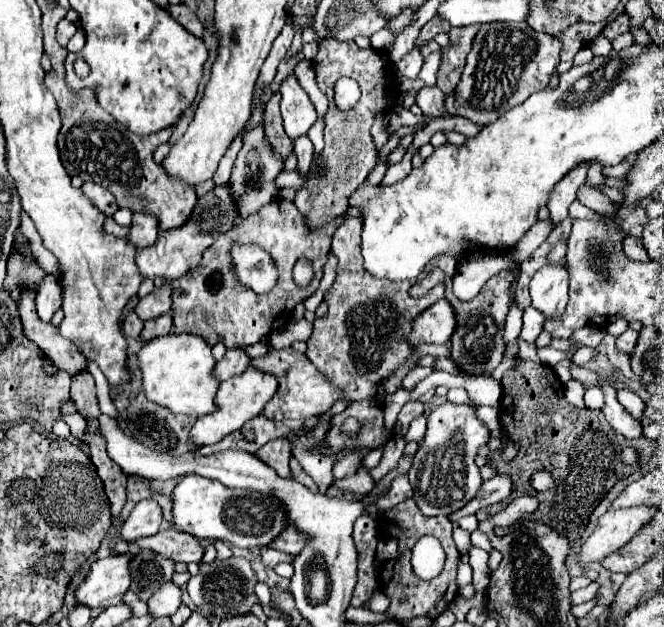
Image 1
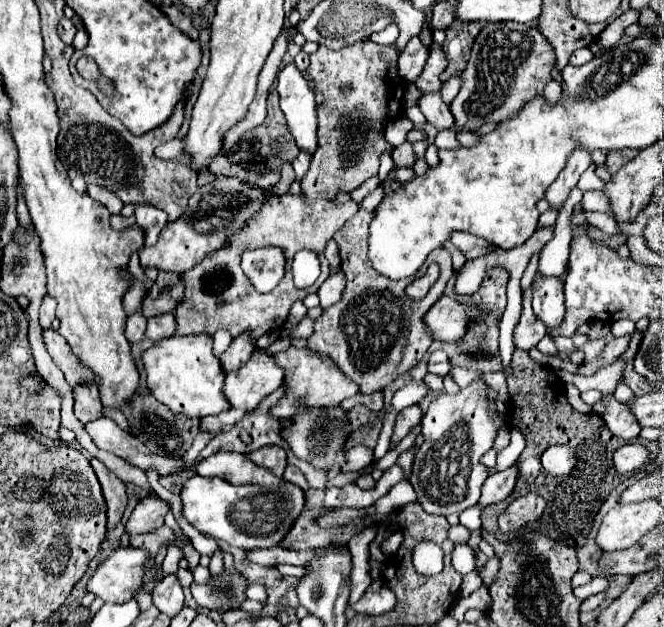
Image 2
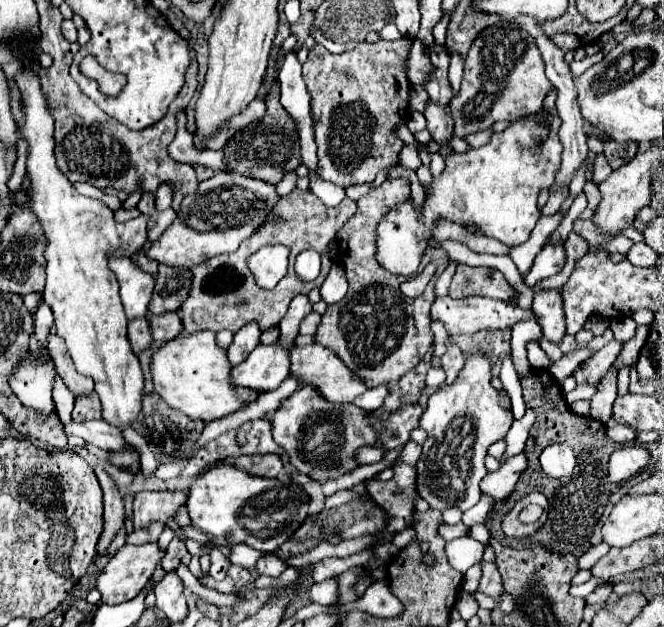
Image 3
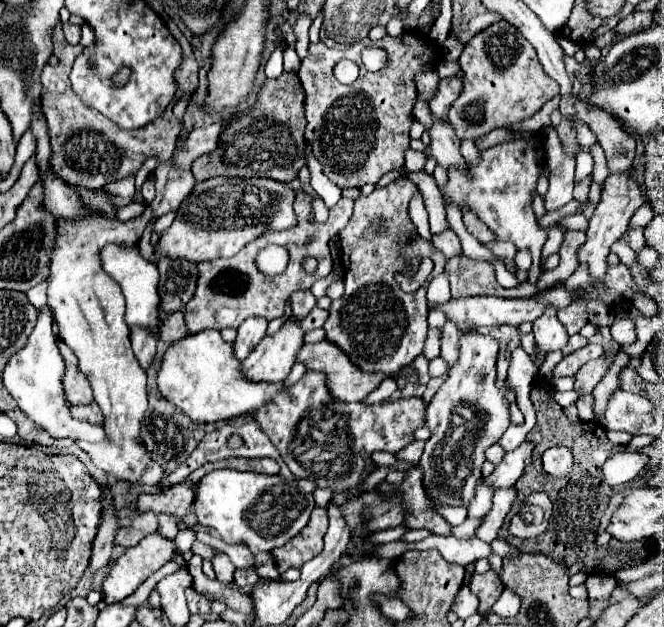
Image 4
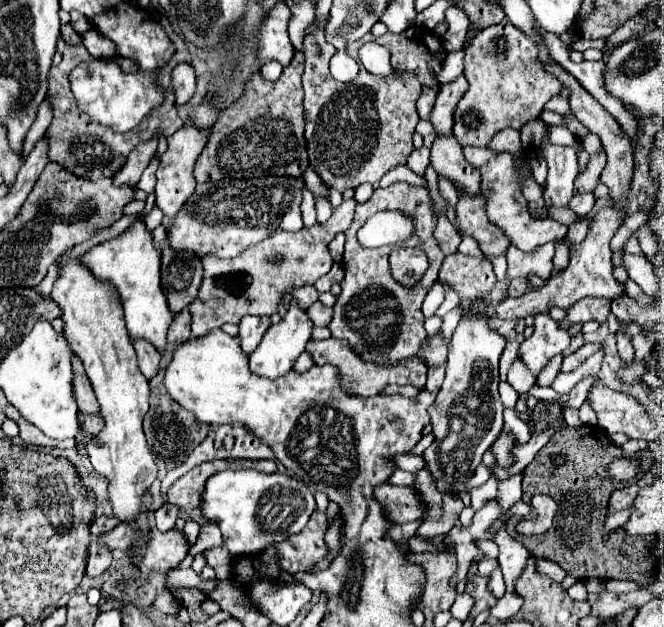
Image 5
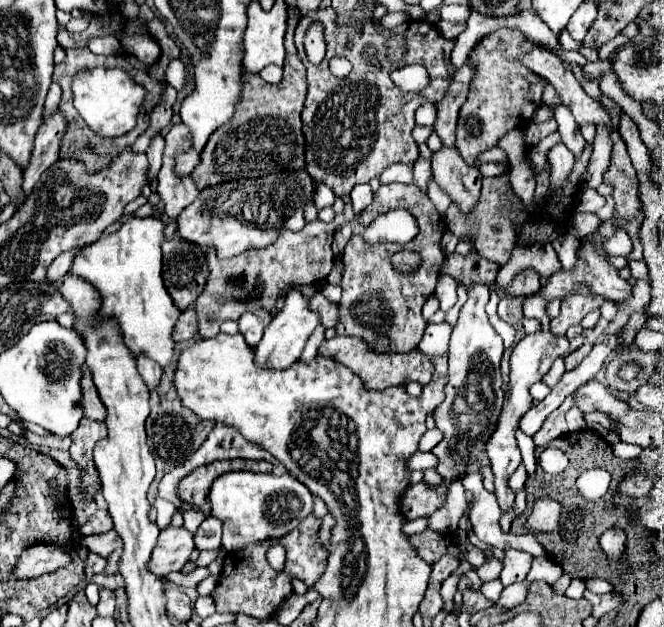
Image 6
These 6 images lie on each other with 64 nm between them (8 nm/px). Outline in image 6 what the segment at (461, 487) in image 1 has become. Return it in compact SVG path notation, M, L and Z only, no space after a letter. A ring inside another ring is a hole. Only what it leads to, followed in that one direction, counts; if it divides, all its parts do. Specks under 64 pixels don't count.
M476 284L476 288L468 292L468 300L450 336L448 384L444 386L446 398L434 410L436 428L444 434L444 438L430 450L438 458L438 466L434 470L442 476L444 484L464 478L480 460L486 442L498 426L498 416L504 404L504 394L500 390L500 358L504 352L504 344L500 334L490 326L484 312L488 296L490 288L486 284Z

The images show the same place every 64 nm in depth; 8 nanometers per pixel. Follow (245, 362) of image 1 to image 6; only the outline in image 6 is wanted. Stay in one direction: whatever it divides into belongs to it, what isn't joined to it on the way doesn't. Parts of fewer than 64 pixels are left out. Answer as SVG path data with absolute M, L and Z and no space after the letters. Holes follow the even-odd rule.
M246 312L238 324L240 324L240 334L246 338L246 344L250 348L256 348L260 338L262 338L262 332L264 328L270 324L272 316L268 312Z

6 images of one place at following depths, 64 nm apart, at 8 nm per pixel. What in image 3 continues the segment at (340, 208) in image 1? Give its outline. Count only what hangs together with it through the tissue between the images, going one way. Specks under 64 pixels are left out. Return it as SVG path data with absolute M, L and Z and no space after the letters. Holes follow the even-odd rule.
M400 38L396 42L386 42L386 40L380 40L376 44L368 44L368 42L362 42L358 44L352 52L342 52L342 54L330 54L326 48L322 46L314 46L308 54L308 62L302 66L302 76L304 76L304 82L308 86L308 92L312 96L312 116L314 116L314 122L316 122L316 144L318 144L318 166L316 166L316 174L326 180L326 182L332 182L340 188L348 188L348 186L354 186L354 184L364 184L364 182L374 182L376 174L386 168L386 166L394 166L398 164L398 152L402 150L402 142L392 134L392 130L402 124L406 120L406 112L408 112L408 90L410 90L410 82L408 82L408 76L406 76L406 70L404 70L404 62L406 62L406 56L410 52L410 40L406 38Z

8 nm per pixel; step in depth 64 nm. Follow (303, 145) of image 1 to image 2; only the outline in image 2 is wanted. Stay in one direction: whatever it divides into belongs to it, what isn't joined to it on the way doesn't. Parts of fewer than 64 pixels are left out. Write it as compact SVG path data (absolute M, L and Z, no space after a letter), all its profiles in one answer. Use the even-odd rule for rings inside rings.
M300 150L300 154L296 156L296 162L292 162L292 168L294 168L294 172L296 172L296 180L304 178L304 174L306 174L308 166L310 166L310 154Z

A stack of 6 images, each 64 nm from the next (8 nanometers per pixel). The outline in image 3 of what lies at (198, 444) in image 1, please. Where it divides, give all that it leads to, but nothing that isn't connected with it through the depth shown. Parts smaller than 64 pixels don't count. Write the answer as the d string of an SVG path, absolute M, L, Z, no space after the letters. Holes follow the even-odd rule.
M280 342L256 346L248 360L232 368L230 382L240 388L250 388L258 394L276 390L288 376L288 352L290 350L282 348Z

